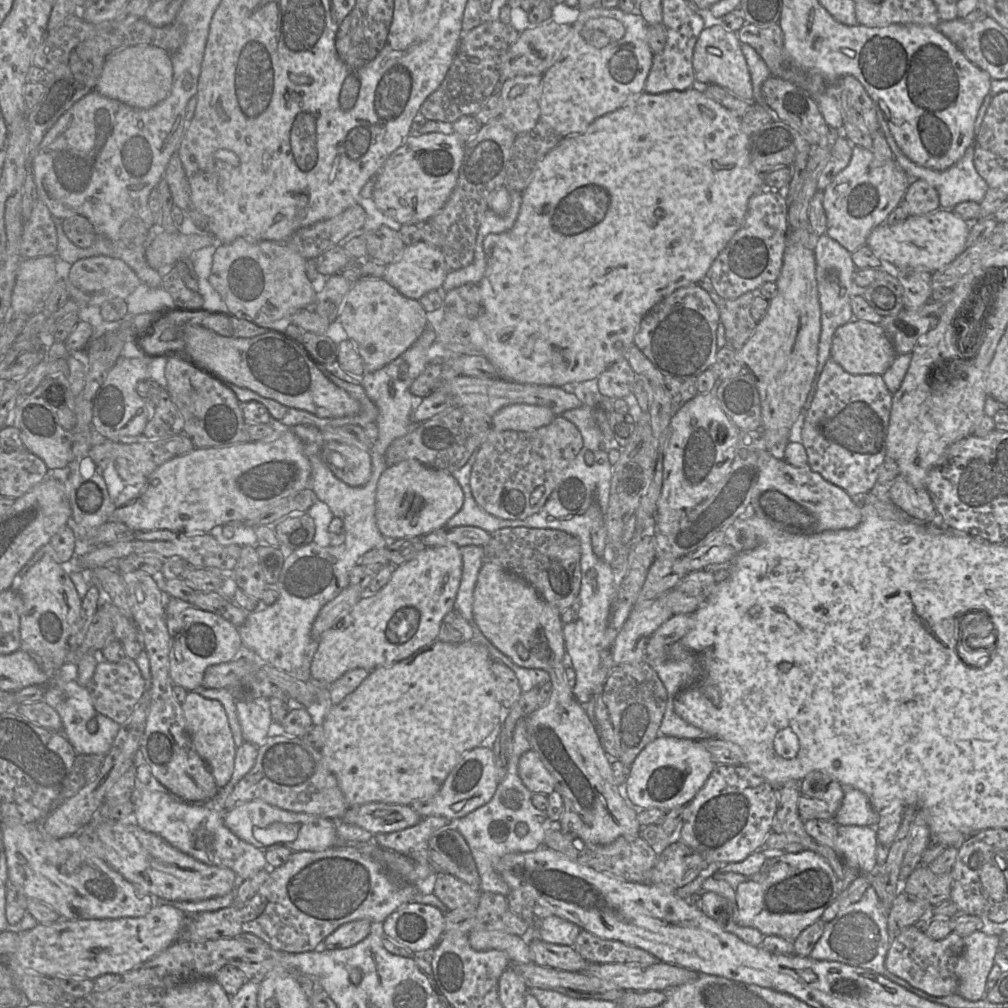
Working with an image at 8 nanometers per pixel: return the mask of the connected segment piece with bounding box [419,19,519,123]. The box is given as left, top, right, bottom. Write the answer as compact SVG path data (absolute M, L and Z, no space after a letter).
M499 19L483 21L469 31L463 31L453 62L440 86L431 93L419 109L427 120L453 123L463 116L474 115L496 91L501 80L500 63L508 49L517 41L519 32Z

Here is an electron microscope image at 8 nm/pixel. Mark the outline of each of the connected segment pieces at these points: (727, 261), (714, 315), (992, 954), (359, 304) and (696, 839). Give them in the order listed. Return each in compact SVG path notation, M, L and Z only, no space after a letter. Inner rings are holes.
M763 189L750 198L743 225L719 252L706 274L719 296L735 299L778 279L790 229L788 208L784 191Z
M698 284L676 289L654 305L643 317L634 344L665 376L697 377L716 362L720 313L707 291Z
M976 931L964 937L964 950L955 966L958 995L969 1001L984 998L987 976L1001 949L1002 940L996 935Z
M369 278L352 283L339 306L337 318L334 321L341 324L348 339L355 344L363 360L365 373L370 373L396 359L416 341L428 325L428 313L418 300L403 296L385 279Z
M717 764L704 785L699 789L695 797L683 807L682 825L680 828L679 840L688 847L699 853L708 864L716 862L736 863L746 859L749 855L761 850L767 836L772 832L772 822L778 808L778 791L781 789L773 787L762 777L753 773L746 766L733 766L727 764Z

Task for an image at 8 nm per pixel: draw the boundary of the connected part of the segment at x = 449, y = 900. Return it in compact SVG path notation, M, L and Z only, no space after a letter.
M437 873L433 881L433 894L449 911L477 907L480 891L472 888L457 877L446 873Z

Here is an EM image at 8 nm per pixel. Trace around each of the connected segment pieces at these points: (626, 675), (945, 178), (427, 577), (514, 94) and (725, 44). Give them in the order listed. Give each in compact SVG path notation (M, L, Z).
M646 661L624 663L611 670L604 683L601 699L608 709L615 744L620 751L618 757L611 759L630 766L642 749L660 734L659 728L668 703L667 690Z
M877 109L877 119L879 122L879 127L884 135L896 162L902 167L904 172L911 178L911 179L922 179L928 182L932 187L935 188L938 196L939 196L939 203L941 209L945 210L952 210L955 205L962 203L973 201L977 203L981 203L983 198L985 197L988 185L985 180L978 174L975 169L974 162L973 162L973 154L974 154L974 147L969 146L964 155L958 160L954 165L947 168L943 171L938 171L926 167L919 166L912 162L898 147L896 141L894 140L887 122L883 117L882 113Z
M453 544L427 547L414 559L396 566L389 582L381 590L362 596L347 615L321 635L311 660L311 679L329 685L349 670L363 668L371 671L389 666L437 640L443 618L454 609L461 576L462 556L459 547Z
M541 75L516 76L503 82L500 120L516 135L531 130L540 119Z
M722 24L704 28L694 46L692 65L696 82L718 85L743 100L753 102L751 76L736 32Z

